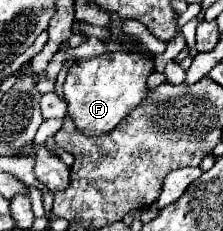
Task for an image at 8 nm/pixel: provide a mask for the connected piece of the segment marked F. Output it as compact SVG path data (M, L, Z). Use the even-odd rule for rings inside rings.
M104 52L92 58L78 58L70 68L64 82L64 98L68 116L80 132L100 136L110 132L134 106L148 94L148 76L154 72L148 58L138 52Z

